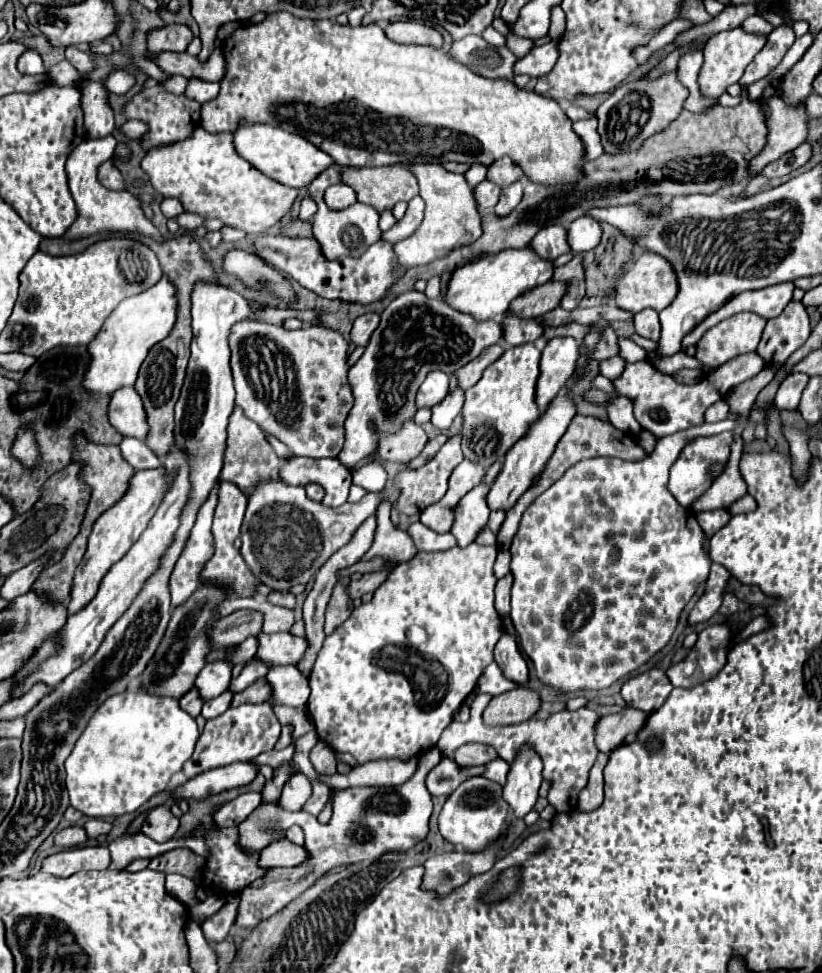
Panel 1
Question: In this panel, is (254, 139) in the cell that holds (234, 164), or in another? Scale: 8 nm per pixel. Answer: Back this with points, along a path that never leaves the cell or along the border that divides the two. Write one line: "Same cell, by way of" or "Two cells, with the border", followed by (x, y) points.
Two cells, with the border (232, 132), (234, 149), (240, 154), (240, 157), (256, 167), (266, 177), (274, 179)

